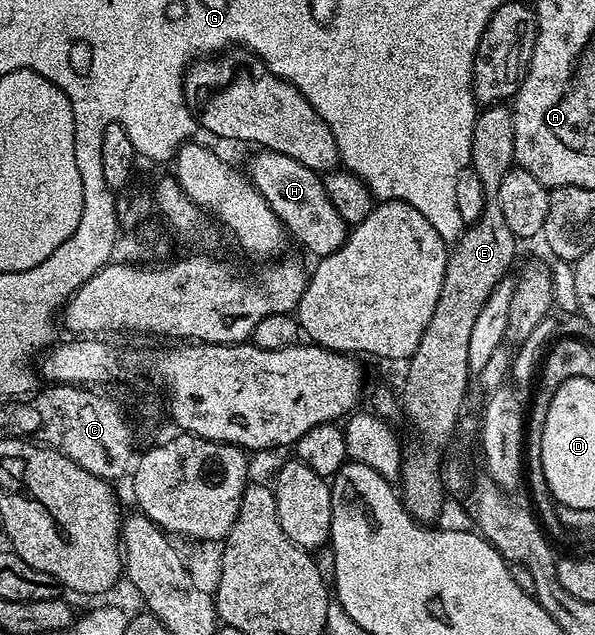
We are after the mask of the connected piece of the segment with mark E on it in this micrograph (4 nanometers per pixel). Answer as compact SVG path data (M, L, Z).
M496 104L480 109L475 115L470 169L477 172L477 180L481 180L481 188L485 188L487 203L476 222L470 223L450 247L441 296L437 296L437 308L433 308L433 316L429 316L421 344L417 344L406 363L407 379L403 382L403 394L401 390L401 410L404 415L407 413L407 422L415 433L415 439L402 447L401 497L403 507L424 524L434 523L434 518L443 510L443 453L455 434L455 425L459 422L459 413L467 398L467 378L472 377L469 336L473 332L473 324L493 288L510 275L507 273L515 262L517 240L513 232L509 232L509 224L501 213L501 204L497 202L501 180L505 172L515 165L511 106Z

